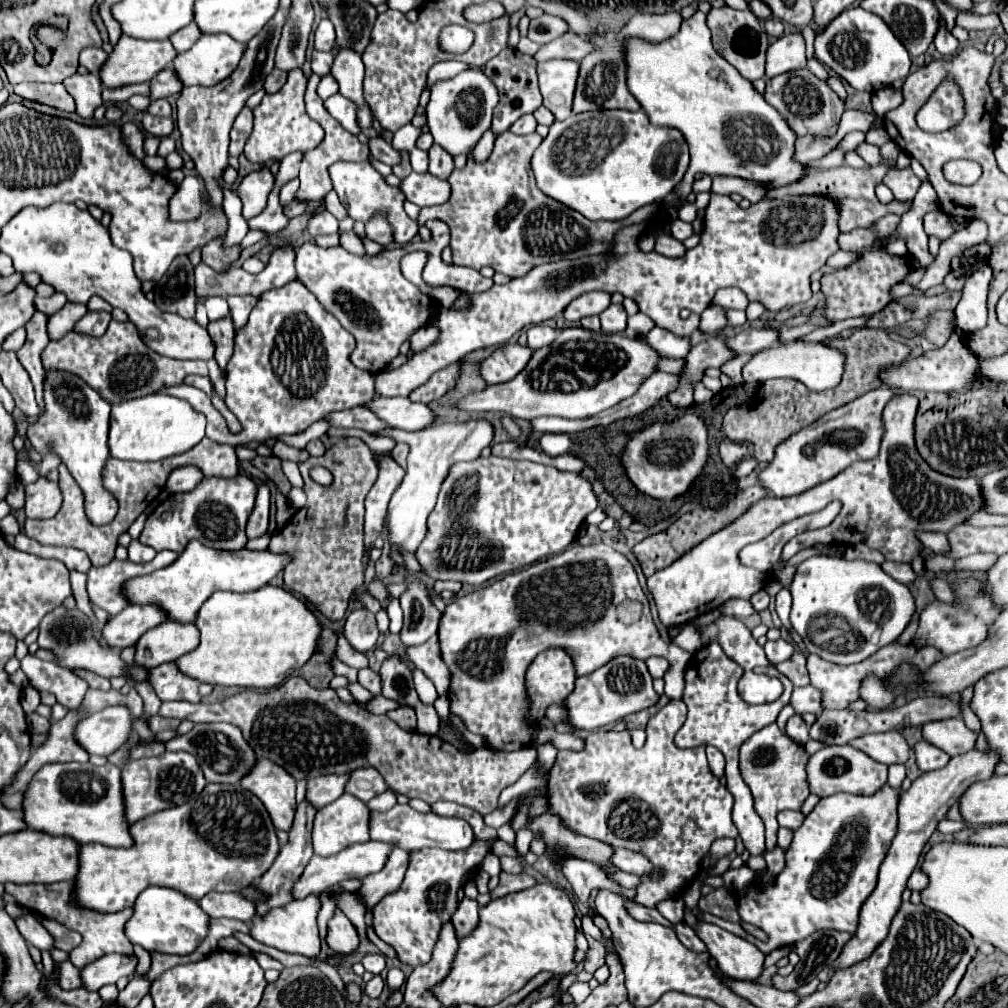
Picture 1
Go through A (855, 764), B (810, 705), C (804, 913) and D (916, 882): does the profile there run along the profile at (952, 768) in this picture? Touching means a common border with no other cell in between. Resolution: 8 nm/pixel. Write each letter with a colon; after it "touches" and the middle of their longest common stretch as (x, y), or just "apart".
A: apart
B: apart
C: touches (881, 862)
D: touches (909, 877)

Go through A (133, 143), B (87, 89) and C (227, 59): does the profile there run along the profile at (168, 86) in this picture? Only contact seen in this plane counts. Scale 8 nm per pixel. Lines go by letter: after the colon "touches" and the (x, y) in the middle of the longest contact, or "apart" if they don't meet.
A: apart
B: apart
C: touches (175, 76)

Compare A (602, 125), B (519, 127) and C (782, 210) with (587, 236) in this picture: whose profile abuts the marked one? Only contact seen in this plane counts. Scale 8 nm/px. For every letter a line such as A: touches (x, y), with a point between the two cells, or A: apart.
A: touches (572, 207)
B: touches (520, 134)
C: touches (586, 255)

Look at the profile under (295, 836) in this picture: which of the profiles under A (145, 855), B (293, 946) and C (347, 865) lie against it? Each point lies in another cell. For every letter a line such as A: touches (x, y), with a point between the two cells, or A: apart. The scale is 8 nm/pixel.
A: touches (270, 865)
B: touches (272, 908)
C: touches (299, 876)

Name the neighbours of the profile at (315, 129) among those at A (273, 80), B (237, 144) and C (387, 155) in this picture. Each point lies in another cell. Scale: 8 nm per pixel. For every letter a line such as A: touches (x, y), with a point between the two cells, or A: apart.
A: touches (280, 87)
B: touches (250, 133)
C: apart

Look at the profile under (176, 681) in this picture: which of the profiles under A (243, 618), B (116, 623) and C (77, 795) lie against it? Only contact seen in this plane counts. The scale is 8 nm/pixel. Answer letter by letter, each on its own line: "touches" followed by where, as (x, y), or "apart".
A: touches (185, 674)
B: apart
C: apart

